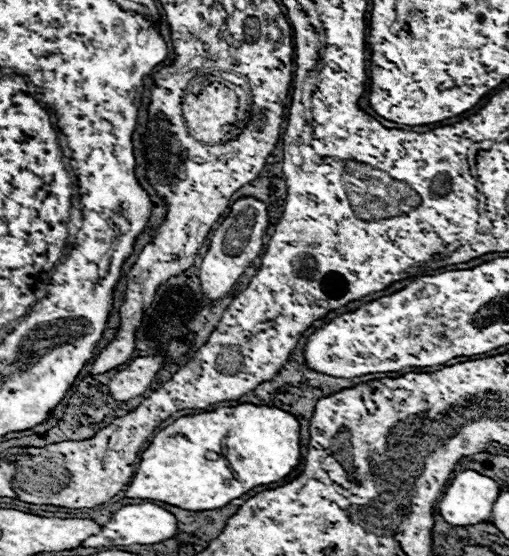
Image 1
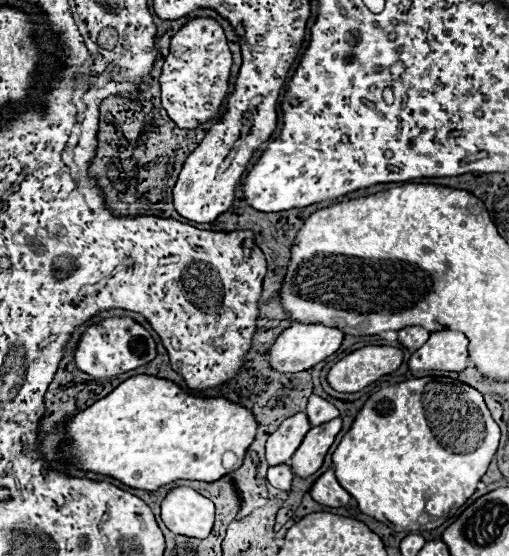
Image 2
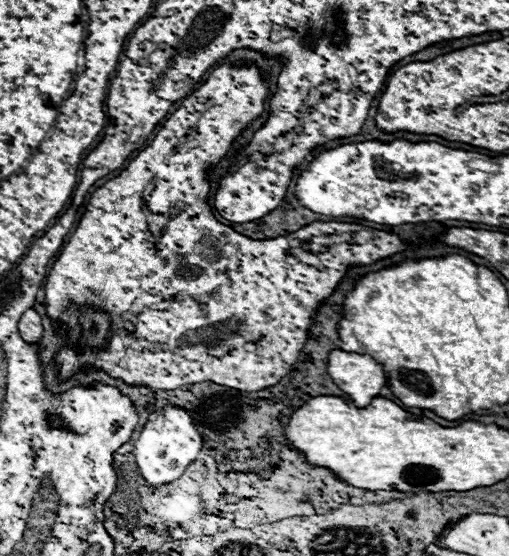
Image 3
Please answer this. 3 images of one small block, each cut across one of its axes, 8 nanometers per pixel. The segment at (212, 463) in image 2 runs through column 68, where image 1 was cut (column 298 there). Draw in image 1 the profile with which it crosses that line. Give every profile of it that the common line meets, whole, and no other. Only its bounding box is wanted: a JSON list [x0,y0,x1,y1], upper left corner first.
[126,402,300,510]

